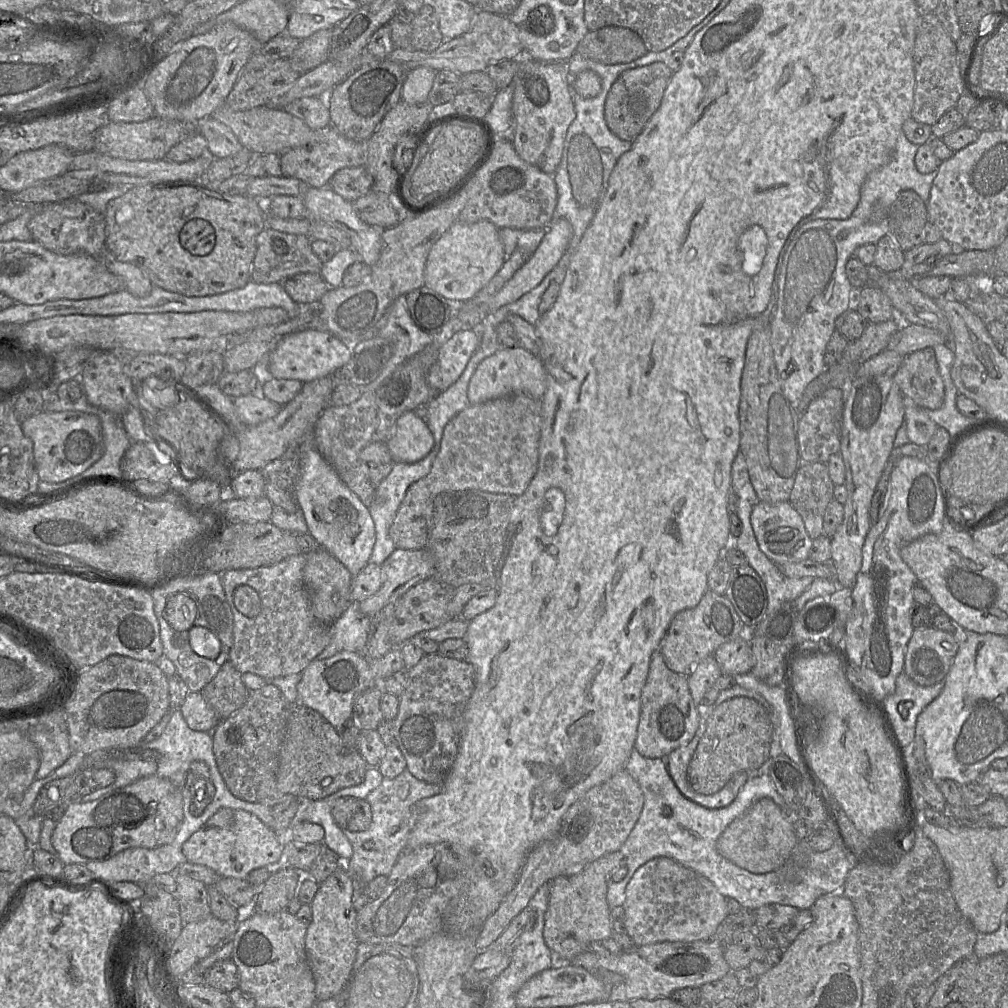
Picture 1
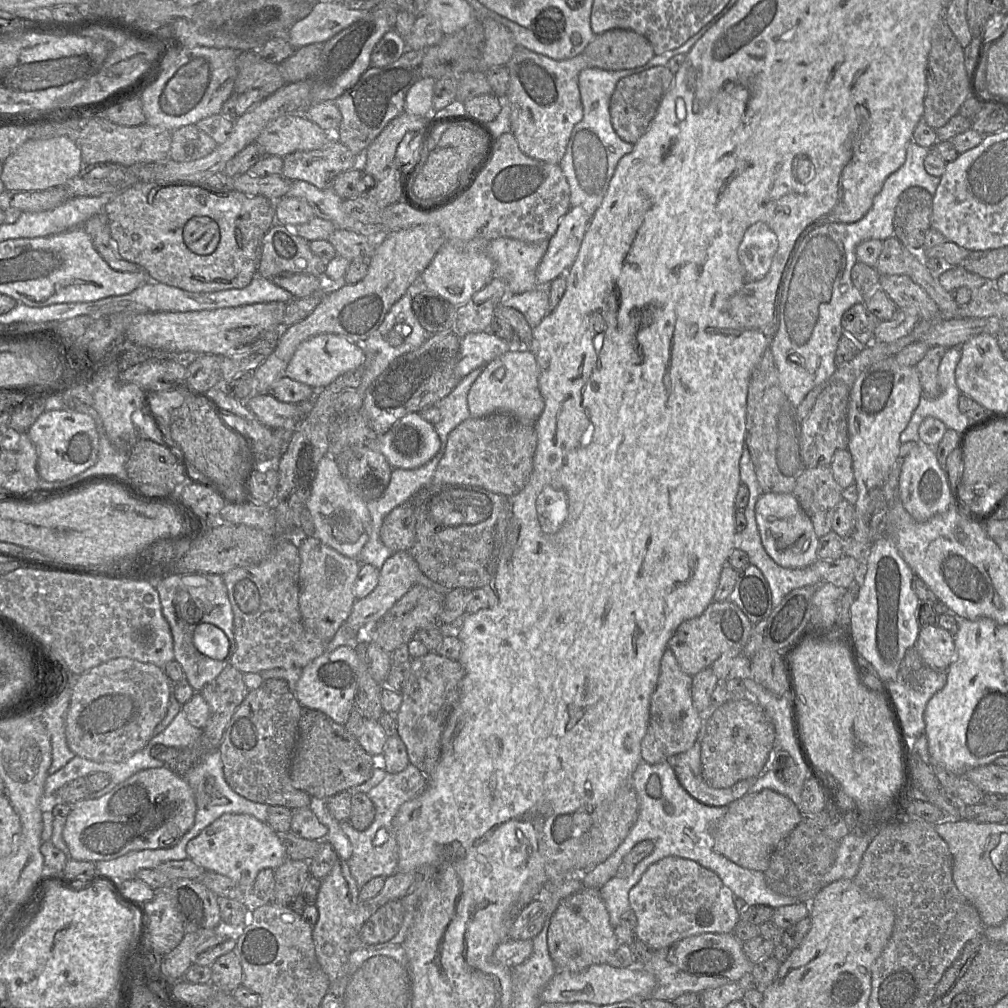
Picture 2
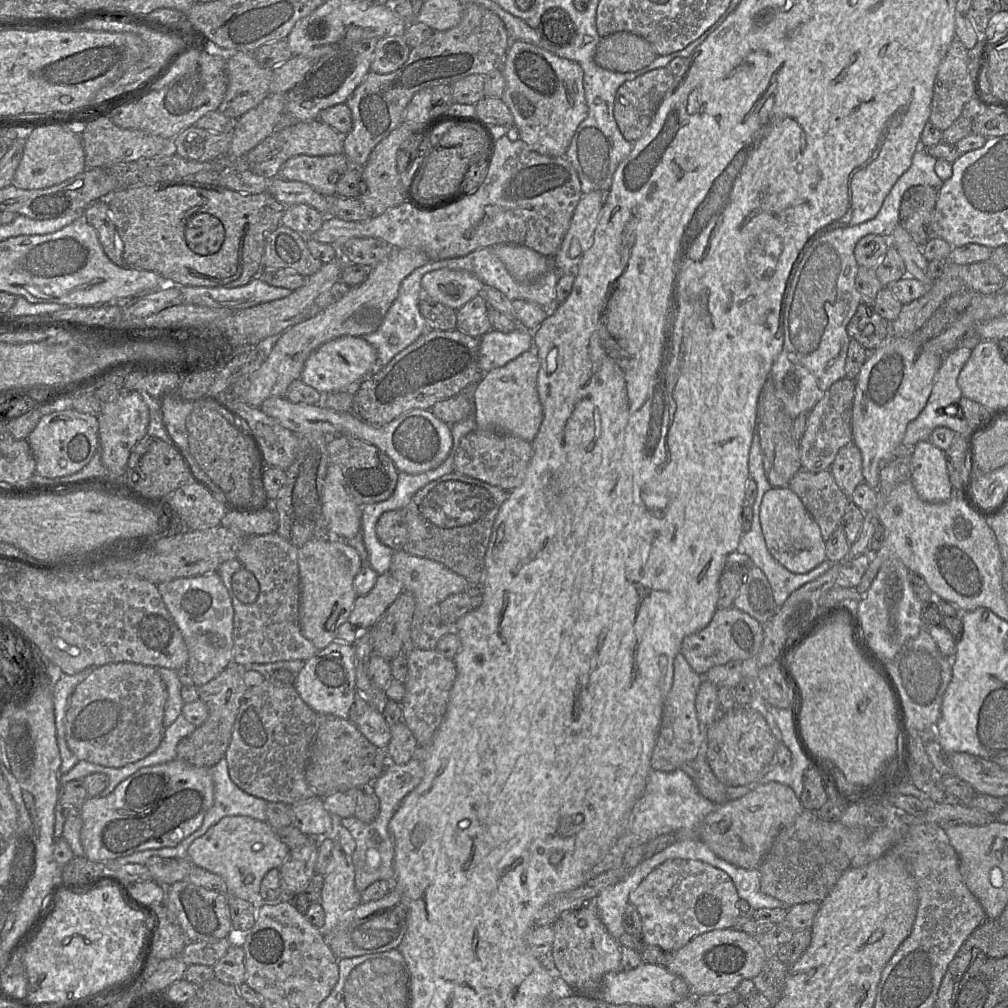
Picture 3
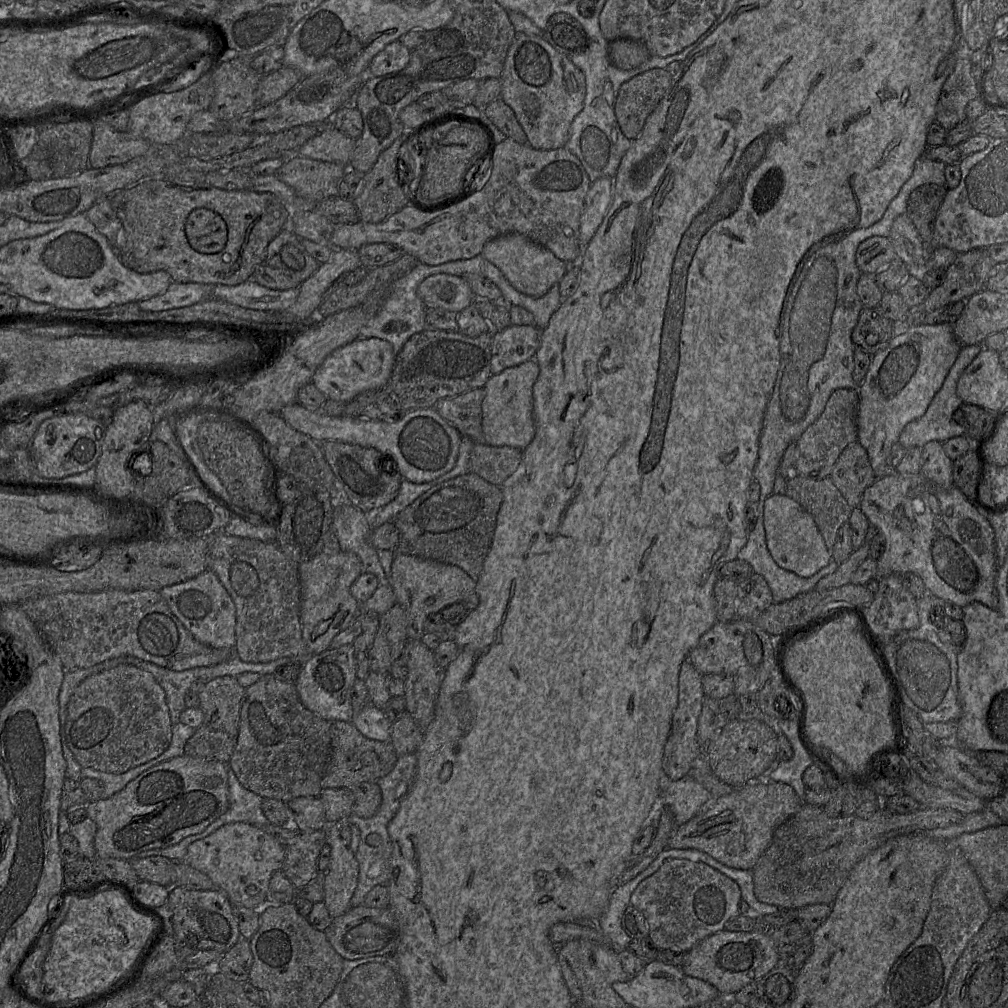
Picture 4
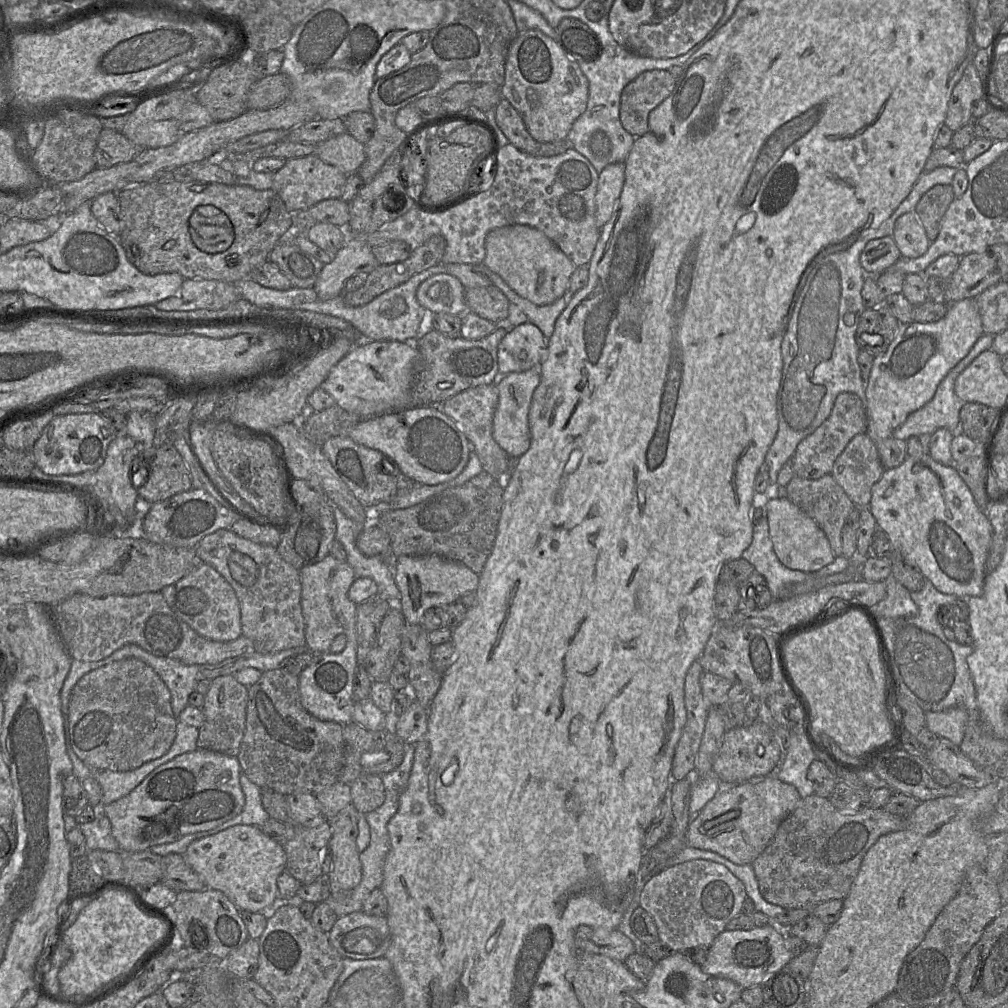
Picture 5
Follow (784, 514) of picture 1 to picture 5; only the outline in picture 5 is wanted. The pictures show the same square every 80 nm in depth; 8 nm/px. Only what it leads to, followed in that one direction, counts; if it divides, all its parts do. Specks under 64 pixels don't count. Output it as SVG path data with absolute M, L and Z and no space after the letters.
M788 498L770 499L766 504L766 509L773 549L785 567L812 573L834 561L834 553L823 530Z

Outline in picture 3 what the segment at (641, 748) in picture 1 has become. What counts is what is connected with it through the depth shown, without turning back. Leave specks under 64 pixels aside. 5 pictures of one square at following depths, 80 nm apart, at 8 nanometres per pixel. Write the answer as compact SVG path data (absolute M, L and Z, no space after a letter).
M681 653L675 656L673 667L673 684L663 704L661 723L651 756L652 769L664 772L675 771L683 764L694 760L699 753L702 742L695 700L703 676L691 668Z

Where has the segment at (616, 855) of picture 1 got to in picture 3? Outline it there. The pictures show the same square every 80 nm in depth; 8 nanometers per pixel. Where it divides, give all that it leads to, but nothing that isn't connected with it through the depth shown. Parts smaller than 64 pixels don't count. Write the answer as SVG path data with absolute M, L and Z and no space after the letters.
M594 902L562 914L554 923L553 930L551 955L555 976L561 977L577 994L596 992L606 973L623 970L620 944L605 928Z

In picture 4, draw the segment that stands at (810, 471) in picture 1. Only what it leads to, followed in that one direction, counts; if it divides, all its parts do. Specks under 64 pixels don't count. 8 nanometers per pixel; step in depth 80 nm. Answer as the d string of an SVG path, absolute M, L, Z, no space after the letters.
M795 473L787 477L786 495L798 502L815 520L831 552L839 528L849 520L852 508L831 479L814 480Z

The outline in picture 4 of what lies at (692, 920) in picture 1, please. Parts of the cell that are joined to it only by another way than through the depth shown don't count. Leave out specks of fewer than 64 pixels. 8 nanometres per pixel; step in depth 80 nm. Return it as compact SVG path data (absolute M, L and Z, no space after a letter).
M686 859L664 863L638 885L630 898L630 905L644 915L649 928L648 940L655 948L686 953L706 937L723 930L728 920L740 915L740 902L741 892L735 881L704 863Z

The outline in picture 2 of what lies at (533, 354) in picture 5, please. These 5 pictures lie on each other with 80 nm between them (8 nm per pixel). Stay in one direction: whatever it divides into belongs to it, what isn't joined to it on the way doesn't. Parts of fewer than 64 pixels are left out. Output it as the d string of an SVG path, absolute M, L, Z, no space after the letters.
M491 331L461 335L460 355L456 373L463 378L471 371L484 367L498 356L520 347L520 342L505 341Z

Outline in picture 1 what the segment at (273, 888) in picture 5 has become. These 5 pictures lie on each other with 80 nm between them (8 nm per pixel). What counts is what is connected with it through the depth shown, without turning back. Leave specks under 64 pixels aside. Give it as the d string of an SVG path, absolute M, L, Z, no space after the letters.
M221 808L183 843L182 852L188 862L207 866L220 877L245 879L256 868L277 867L283 863L283 840L284 838L264 824L257 816L245 810Z

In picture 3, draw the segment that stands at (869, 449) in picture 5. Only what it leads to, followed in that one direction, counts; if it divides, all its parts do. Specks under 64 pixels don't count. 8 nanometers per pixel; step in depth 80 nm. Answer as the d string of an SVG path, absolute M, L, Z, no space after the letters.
M854 443L840 448L830 471L838 487L850 498L856 487L864 481L859 448Z

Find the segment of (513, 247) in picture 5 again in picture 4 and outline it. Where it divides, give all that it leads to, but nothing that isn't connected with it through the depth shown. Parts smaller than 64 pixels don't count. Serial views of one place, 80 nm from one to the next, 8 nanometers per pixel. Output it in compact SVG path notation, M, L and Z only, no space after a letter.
M508 233L489 240L481 254L500 269L516 290L532 297L545 295L552 286L559 284L568 271L568 264L551 251L517 233Z

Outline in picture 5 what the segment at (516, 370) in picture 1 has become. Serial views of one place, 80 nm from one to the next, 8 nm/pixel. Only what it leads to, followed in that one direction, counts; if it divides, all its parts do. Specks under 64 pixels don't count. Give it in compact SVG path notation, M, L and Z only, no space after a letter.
M539 368L511 372L497 379L498 403L493 417L493 438L511 458L519 458L531 443L528 412L533 392L539 382Z

